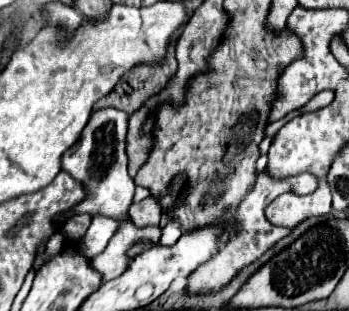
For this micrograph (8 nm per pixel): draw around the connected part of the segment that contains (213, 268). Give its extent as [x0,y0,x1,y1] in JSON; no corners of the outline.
[187,169,317,295]

